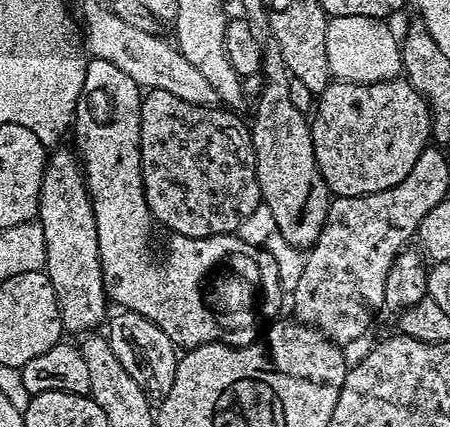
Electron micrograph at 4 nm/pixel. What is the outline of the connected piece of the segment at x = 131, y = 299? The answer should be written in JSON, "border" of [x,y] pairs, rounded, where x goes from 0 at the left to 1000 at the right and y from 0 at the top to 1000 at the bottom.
{"border":[[[198,141],[191,185],[169,244],[164,349],[187,398],[196,454],[204,461],[231,681],[242,707],[258,712],[260,705],[269,726],[298,728],[360,766],[393,813],[420,820],[436,808],[456,808],[460,799],[491,799],[496,808],[551,808],[580,787],[591,754],[620,735],[613,731],[622,712],[629,705],[633,712],[636,679],[622,667],[620,635],[591,585],[542,564],[522,543],[462,557],[418,557],[382,546],[373,564],[373,630],[356,614],[353,597],[338,585],[342,511],[320,464],[311,382],[313,230],[311,201],[289,185],[289,176],[280,176],[280,166],[253,157],[253,148],[242,143]]]}

